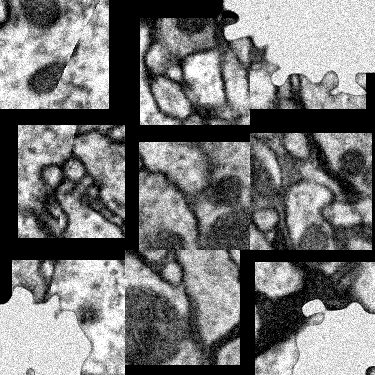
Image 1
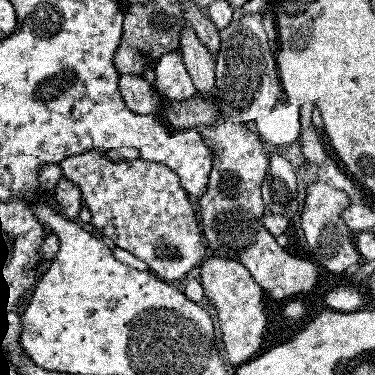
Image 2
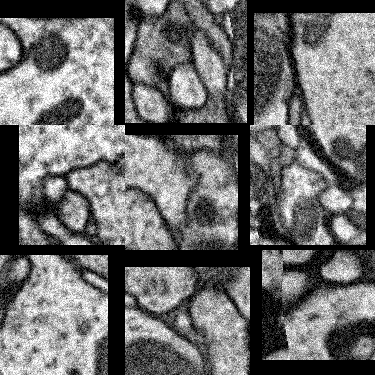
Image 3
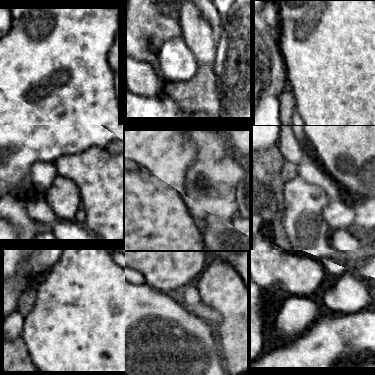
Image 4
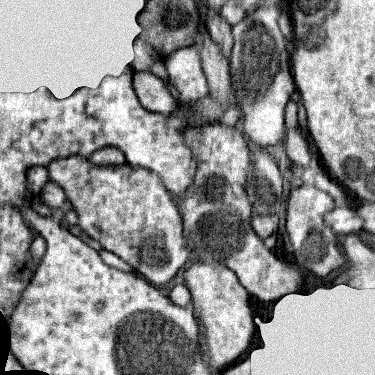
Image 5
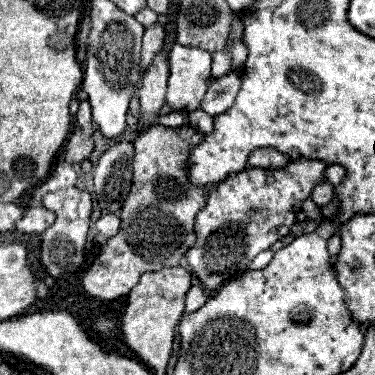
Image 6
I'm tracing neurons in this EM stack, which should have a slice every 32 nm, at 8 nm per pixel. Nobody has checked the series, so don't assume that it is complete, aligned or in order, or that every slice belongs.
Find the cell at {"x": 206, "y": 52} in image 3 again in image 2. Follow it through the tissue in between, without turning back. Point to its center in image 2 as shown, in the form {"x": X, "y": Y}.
{"x": 201, "y": 65}

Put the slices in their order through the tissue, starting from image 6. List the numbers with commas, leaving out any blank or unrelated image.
6, 1, 5, 2, 3, 4

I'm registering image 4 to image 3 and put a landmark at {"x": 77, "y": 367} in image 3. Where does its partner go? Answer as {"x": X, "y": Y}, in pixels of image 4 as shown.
{"x": 109, "y": 350}

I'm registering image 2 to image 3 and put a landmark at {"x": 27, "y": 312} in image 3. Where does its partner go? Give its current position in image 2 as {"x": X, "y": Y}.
{"x": 56, "y": 290}

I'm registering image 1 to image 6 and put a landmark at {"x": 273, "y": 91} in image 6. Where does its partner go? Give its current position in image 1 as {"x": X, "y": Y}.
{"x": 88, "y": 62}

